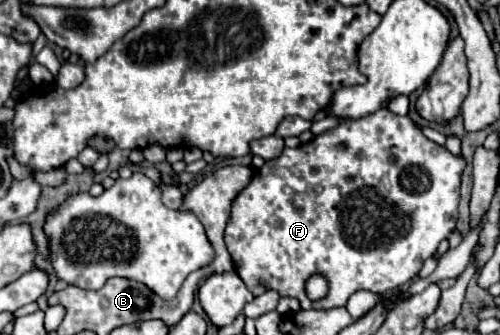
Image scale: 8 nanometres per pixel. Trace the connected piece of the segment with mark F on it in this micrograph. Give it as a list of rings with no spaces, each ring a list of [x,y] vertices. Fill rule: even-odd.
[[[379,109],[379,111],[375,111],[367,117],[361,117],[357,121],[343,121],[343,123],[339,123],[339,127],[317,135],[315,139],[311,139],[309,143],[305,143],[301,147],[295,147],[295,149],[285,147],[279,157],[265,161],[265,165],[255,171],[251,183],[231,203],[231,217],[229,217],[229,223],[227,223],[227,229],[225,229],[225,245],[227,245],[227,249],[233,257],[235,271],[239,273],[239,277],[243,279],[243,283],[247,285],[247,289],[253,295],[261,295],[267,289],[275,289],[275,291],[279,291],[281,297],[299,299],[303,309],[345,307],[349,297],[355,291],[361,291],[361,289],[373,291],[373,293],[395,291],[397,287],[403,287],[407,281],[413,281],[417,277],[423,261],[427,257],[431,257],[435,253],[435,249],[439,247],[439,243],[443,239],[447,239],[449,233],[455,229],[457,205],[459,205],[459,183],[461,183],[463,169],[465,169],[463,157],[455,157],[447,151],[447,147],[441,147],[441,145],[429,141],[421,133],[421,129],[407,115],[401,117],[401,115],[391,113],[389,109]],[[285,185],[289,189],[293,189],[293,193],[285,193]],[[315,187],[321,187],[321,193],[315,193]],[[313,273],[321,273],[329,283],[327,295],[319,301],[311,301],[305,295],[305,281]]]

